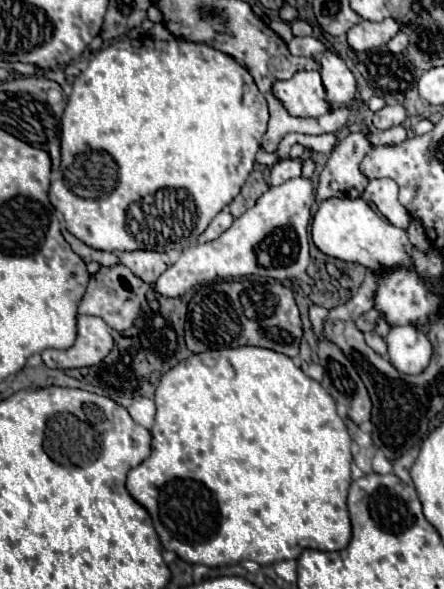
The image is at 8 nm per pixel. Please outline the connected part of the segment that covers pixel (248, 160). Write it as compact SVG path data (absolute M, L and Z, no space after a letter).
M141 37L131 43L115 43L109 45L93 55L87 69L81 71L77 81L73 83L73 93L69 95L67 107L61 119L61 173L65 181L69 181L69 191L49 191L49 199L55 209L59 209L65 217L67 231L81 239L85 245L101 249L101 251L169 251L169 249L185 249L191 239L195 241L211 223L211 219L239 195L245 179L253 171L255 153L261 147L261 139L267 129L269 111L267 101L259 93L253 81L253 95L251 89L251 73L241 67L231 55L221 53L205 43L191 43L183 39L171 41L155 41L151 37Z

